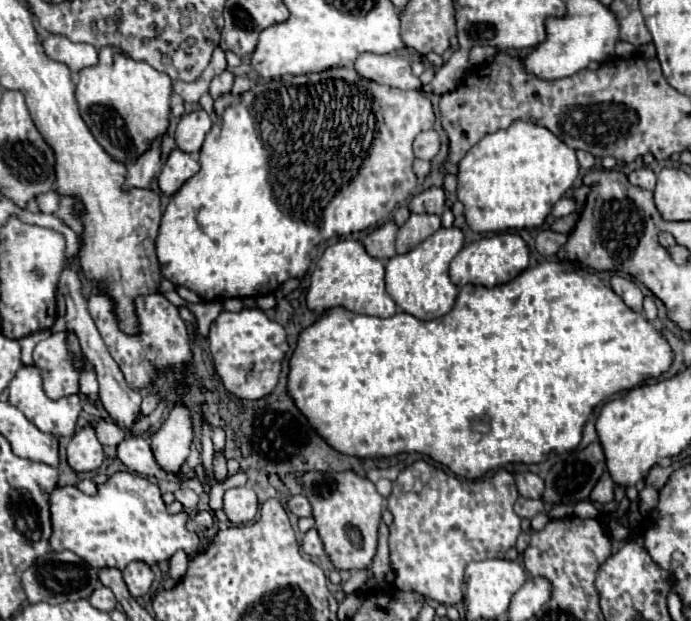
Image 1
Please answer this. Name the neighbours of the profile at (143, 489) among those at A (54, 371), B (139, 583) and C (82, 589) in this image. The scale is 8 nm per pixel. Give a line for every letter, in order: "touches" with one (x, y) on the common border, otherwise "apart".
A: apart
B: touches (138, 561)
C: touches (77, 555)

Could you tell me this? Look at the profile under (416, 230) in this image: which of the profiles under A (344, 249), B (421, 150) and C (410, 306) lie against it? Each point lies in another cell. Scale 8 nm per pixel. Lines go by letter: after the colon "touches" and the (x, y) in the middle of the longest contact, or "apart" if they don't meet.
A: apart
B: apart
C: touches (419, 243)

